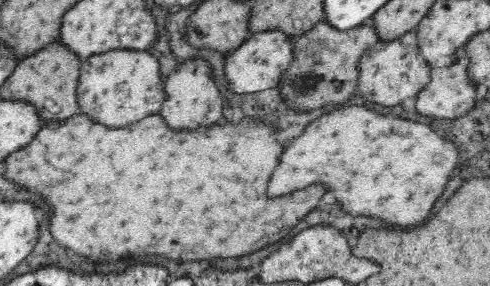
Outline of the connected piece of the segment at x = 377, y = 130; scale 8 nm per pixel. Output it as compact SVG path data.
M351 105L327 113L317 121L313 121L307 127L307 131L285 149L279 167L271 177L269 197L285 195L295 189L303 189L311 183L325 183L335 193L343 209L353 217L369 215L369 217L379 217L391 225L411 225L427 219L427 213L435 205L437 197L445 191L445 185L457 161L459 161L457 149L449 143L449 139L439 137L429 125L391 117L391 115L381 115L367 107Z

